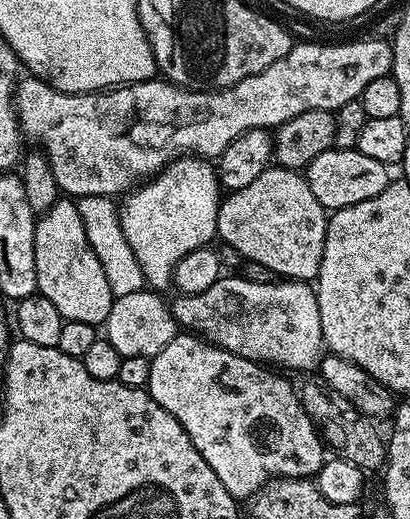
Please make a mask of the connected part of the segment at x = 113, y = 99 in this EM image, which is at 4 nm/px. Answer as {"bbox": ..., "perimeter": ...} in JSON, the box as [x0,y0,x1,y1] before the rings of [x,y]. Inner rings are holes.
{"bbox":[16,37,392,199],"perimeter":[[[372,37],[369,41],[344,41],[341,45],[315,45],[308,41],[305,45],[293,44],[291,51],[282,55],[278,63],[270,63],[266,71],[258,71],[258,75],[250,75],[242,79],[242,83],[234,83],[225,89],[215,91],[193,91],[181,89],[179,85],[171,84],[163,79],[151,81],[133,81],[130,85],[113,87],[107,91],[95,93],[63,93],[51,89],[42,79],[31,75],[24,75],[16,83],[16,120],[20,123],[20,132],[25,138],[33,141],[33,146],[39,147],[46,154],[50,167],[54,171],[54,179],[58,183],[61,194],[72,199],[79,199],[86,195],[102,195],[115,198],[116,193],[124,195],[133,188],[134,182],[128,177],[84,177],[80,168],[84,165],[84,116],[88,113],[88,129],[96,133],[92,141],[96,144],[96,165],[104,169],[112,164],[120,173],[132,173],[144,160],[153,161],[156,167],[163,167],[169,161],[181,155],[195,155],[201,159],[215,159],[219,157],[238,135],[255,129],[275,130],[285,125],[294,115],[302,115],[302,111],[311,109],[331,109],[342,107],[342,103],[350,103],[359,98],[360,92],[370,83],[370,79],[382,79],[392,71],[392,47],[387,40],[379,41]],[[148,97],[160,97],[160,101],[172,101],[176,109],[180,109],[180,129],[172,133],[172,141],[168,145],[152,145],[152,149],[143,149],[141,145],[130,144],[128,136],[124,135],[124,118],[136,105],[144,105]]]}

